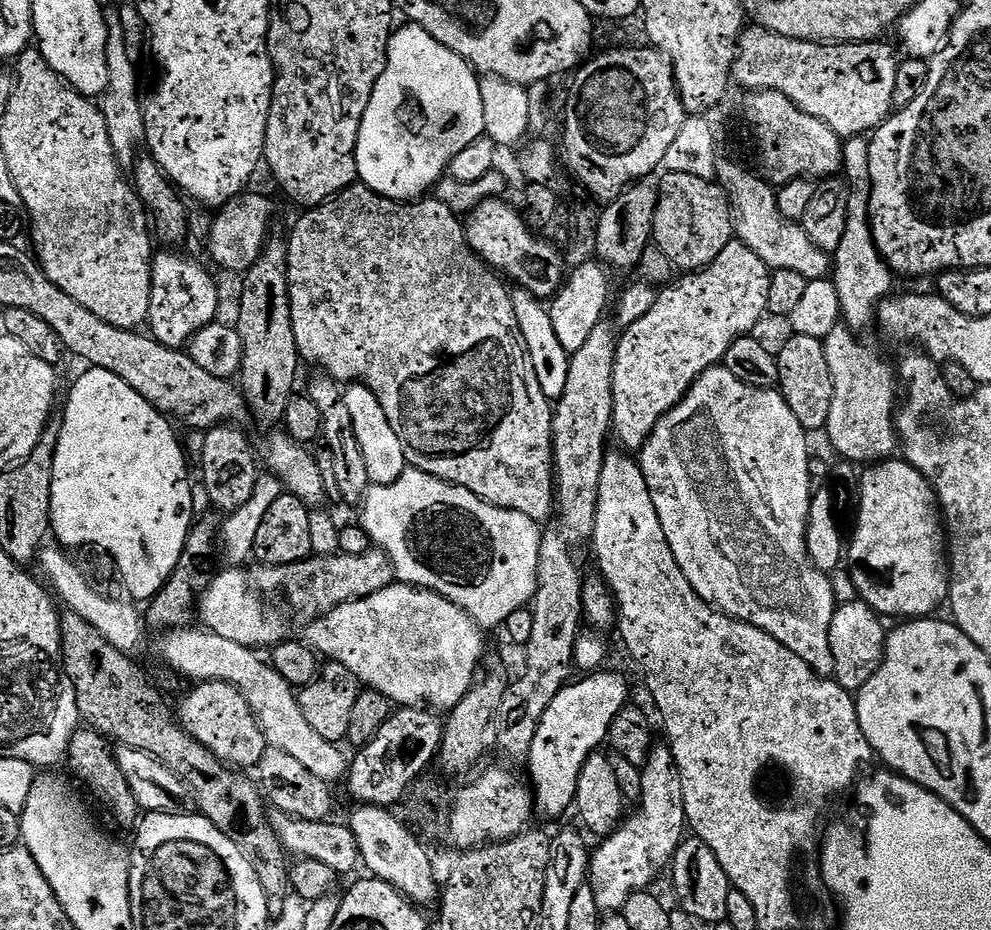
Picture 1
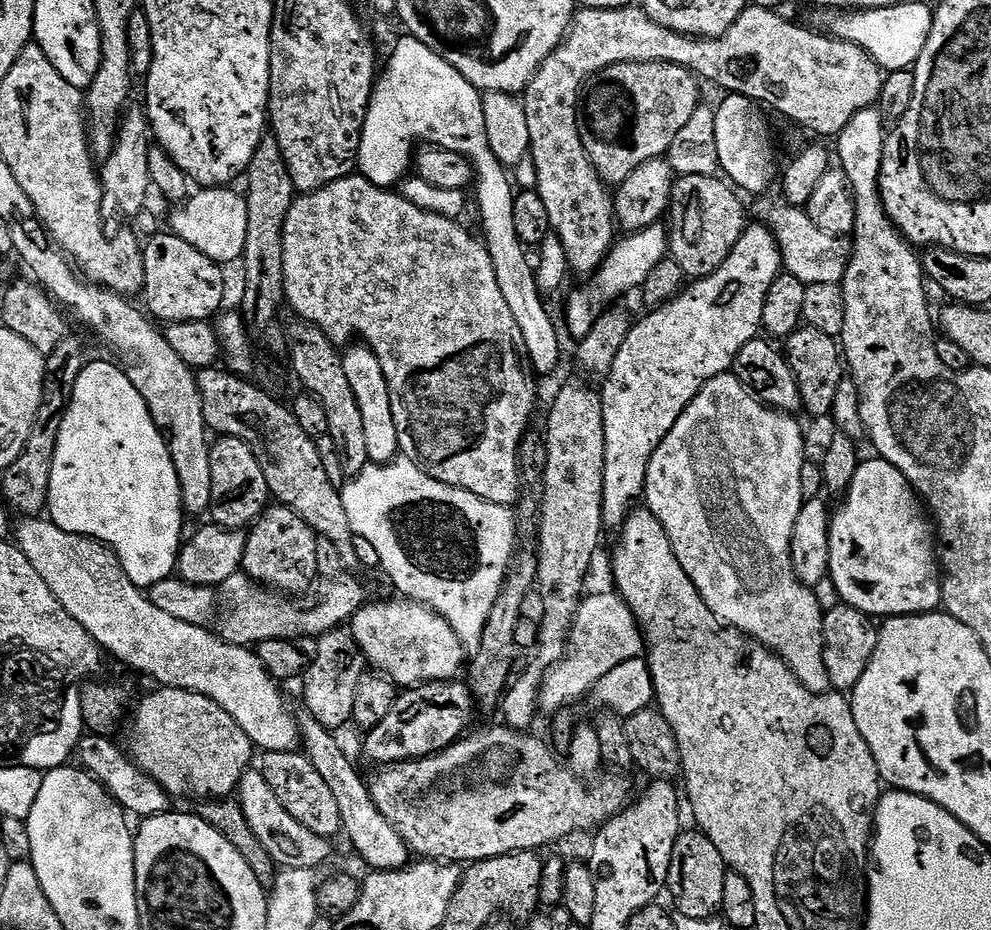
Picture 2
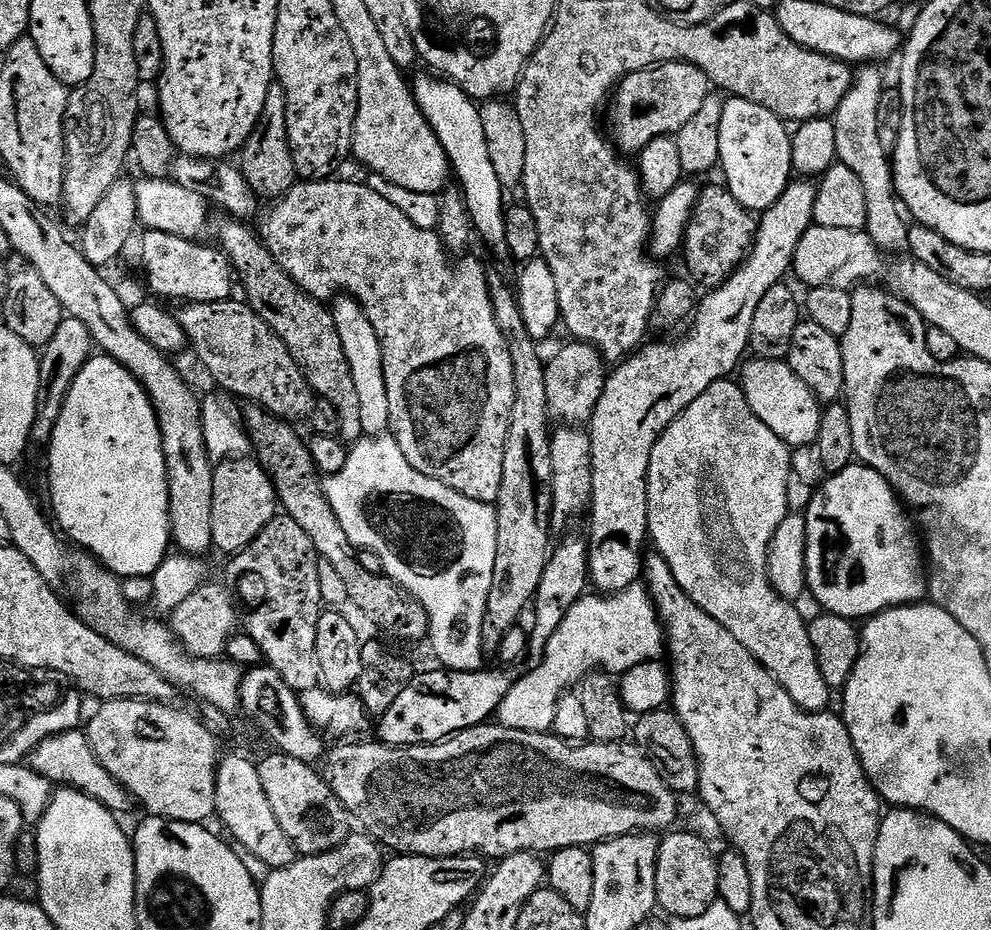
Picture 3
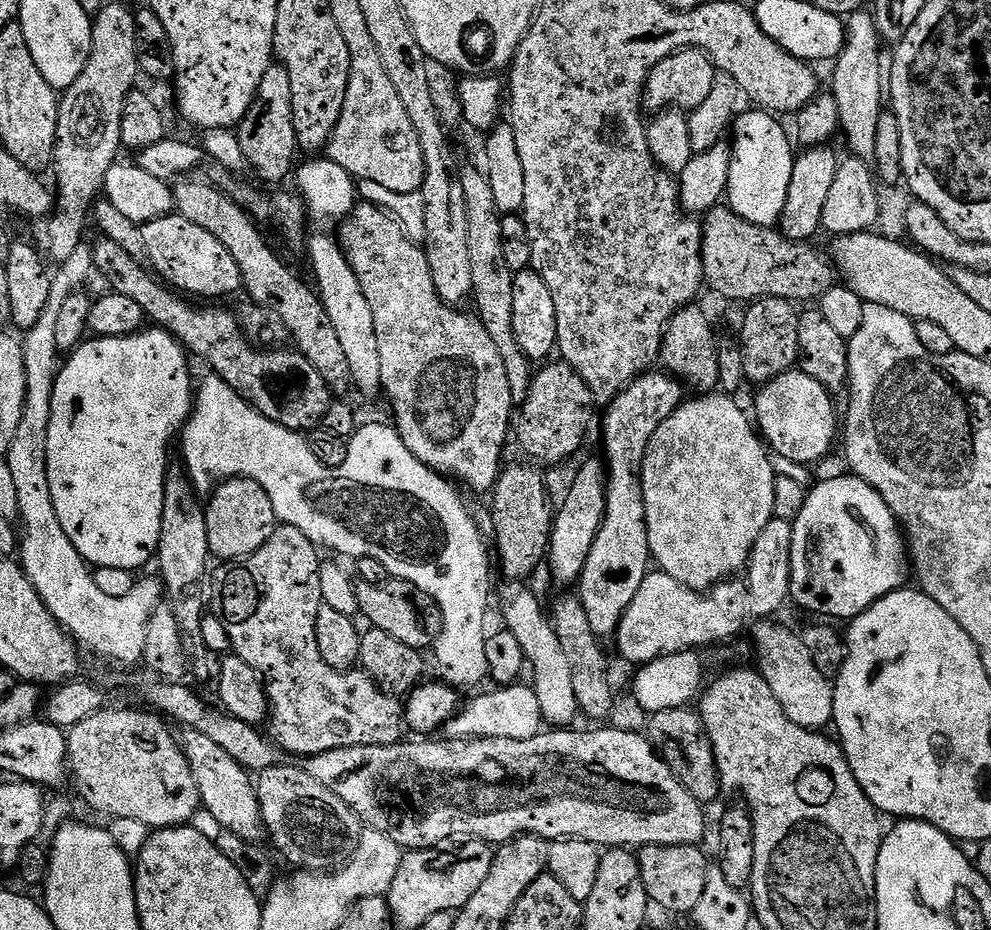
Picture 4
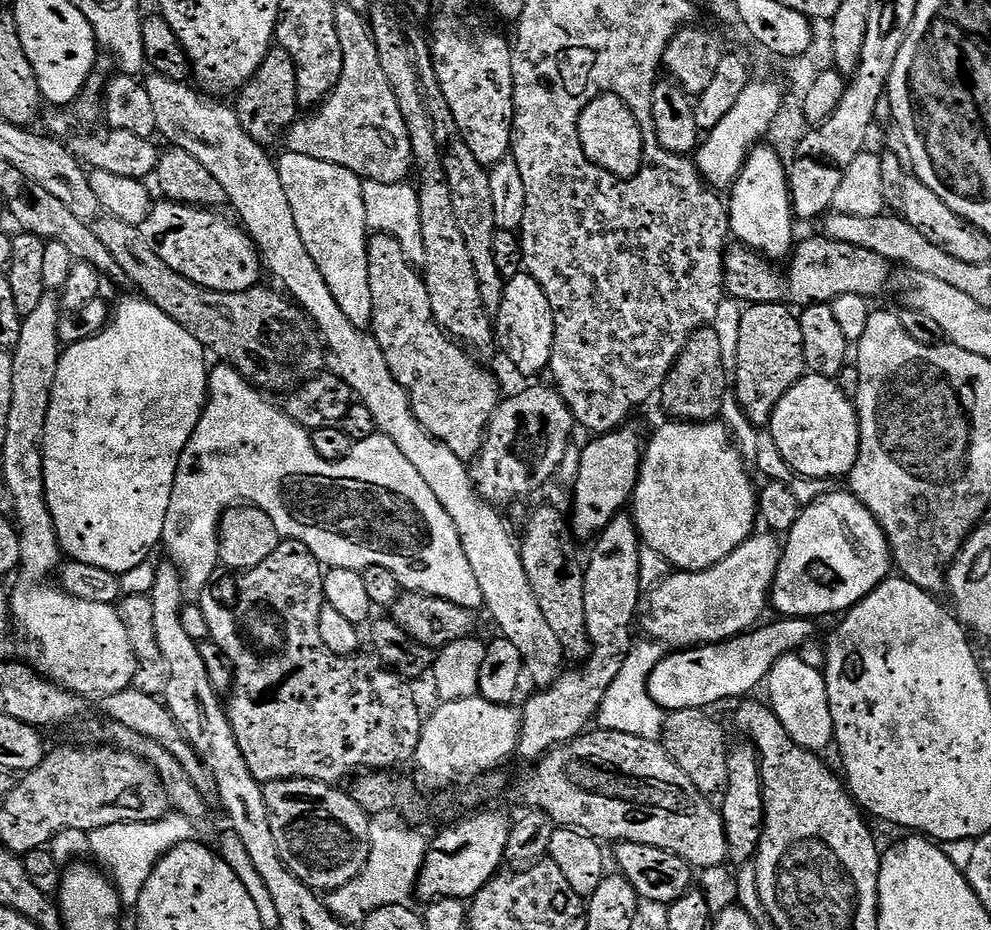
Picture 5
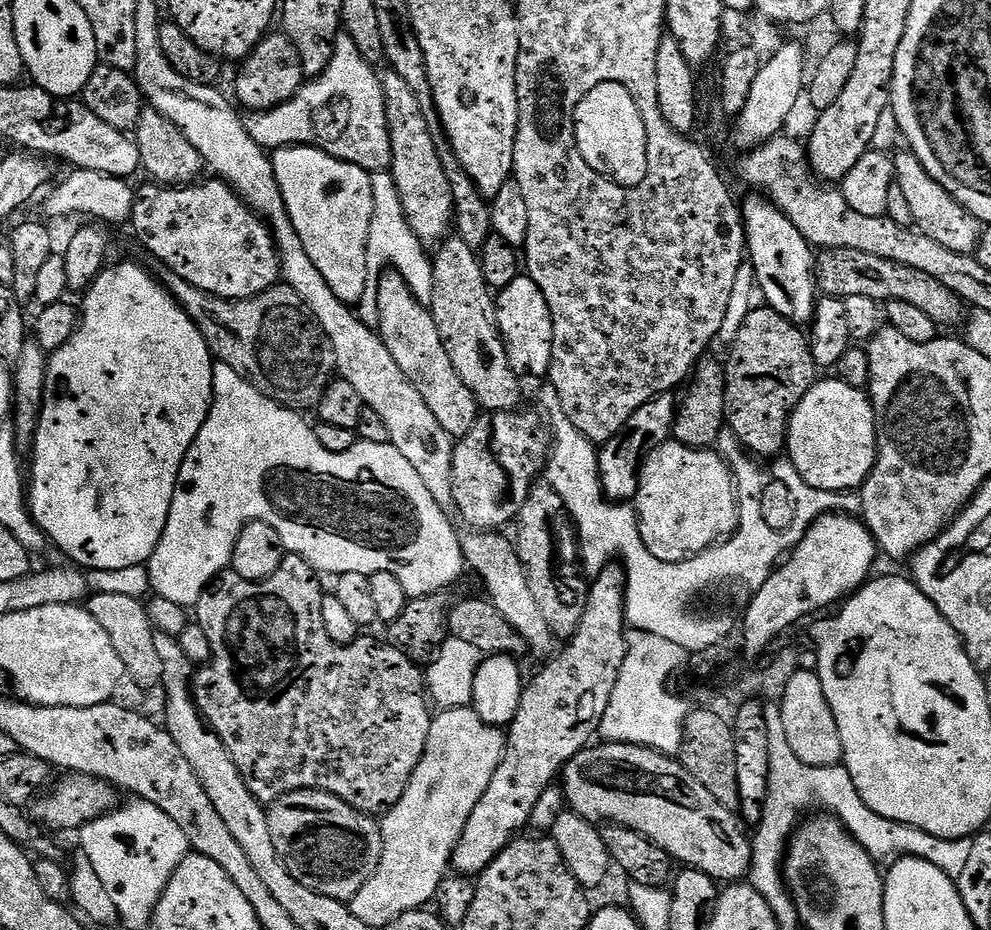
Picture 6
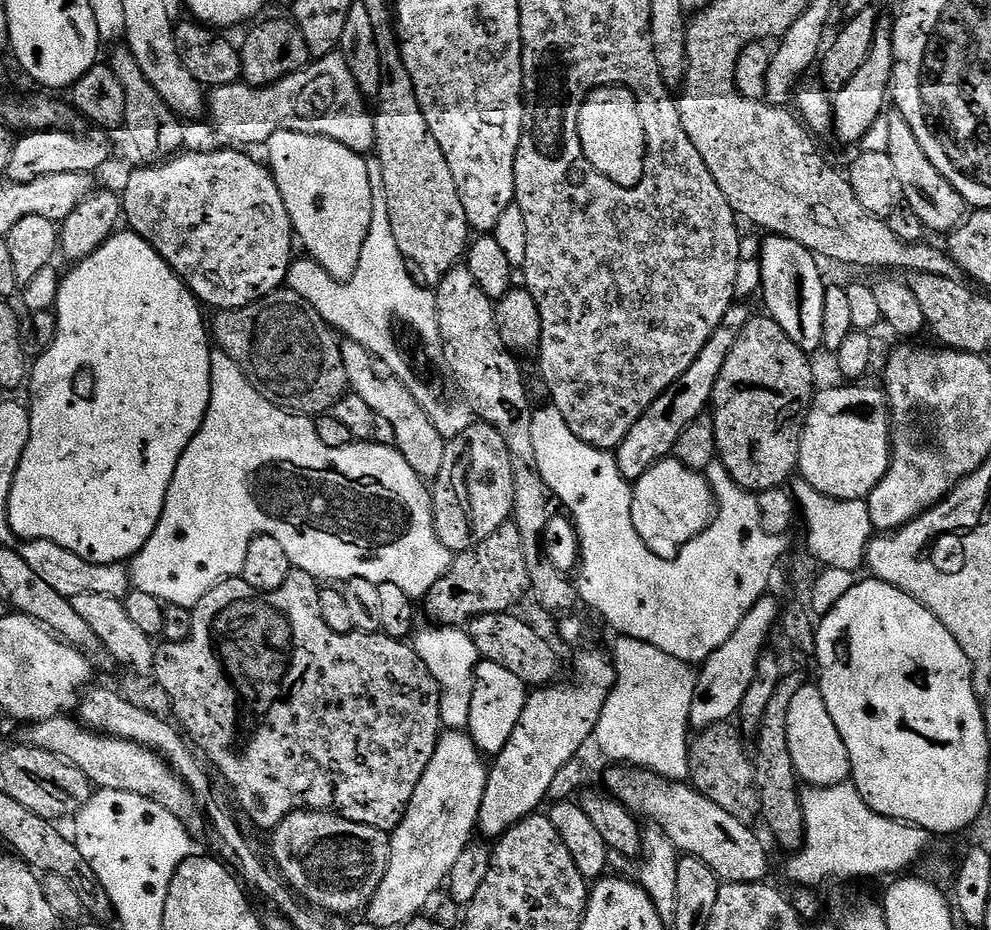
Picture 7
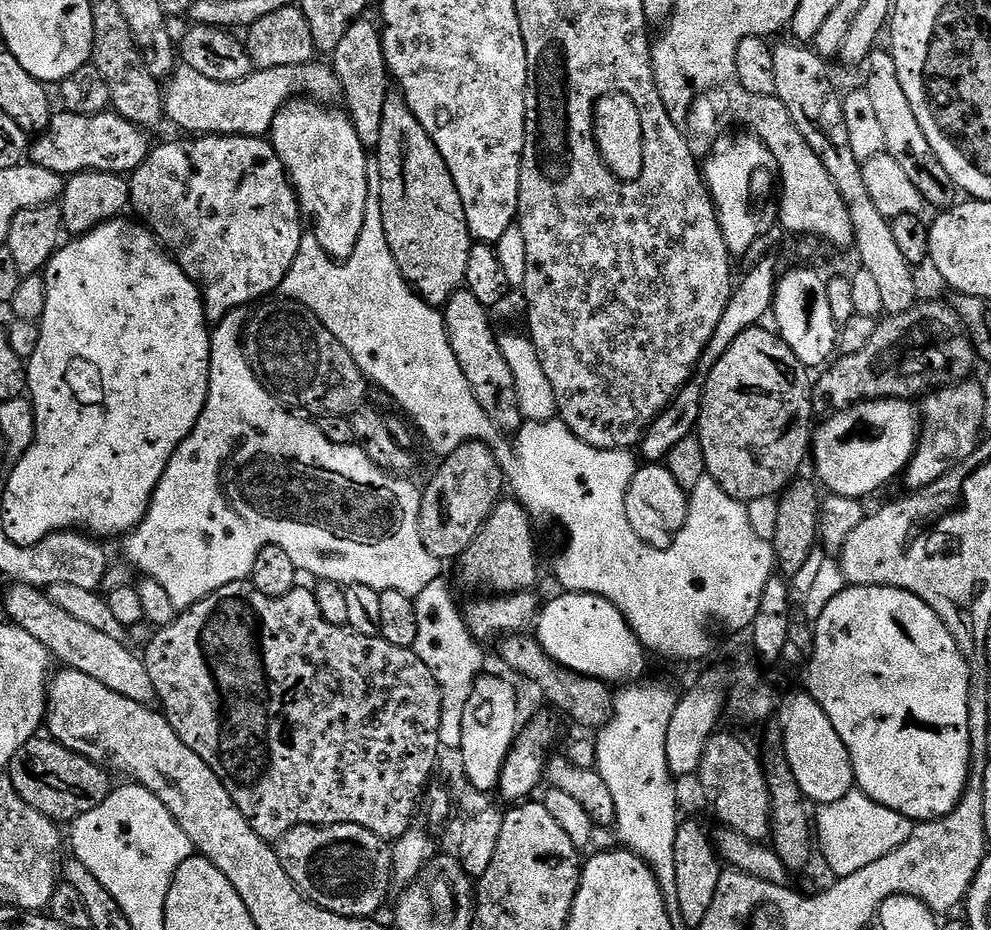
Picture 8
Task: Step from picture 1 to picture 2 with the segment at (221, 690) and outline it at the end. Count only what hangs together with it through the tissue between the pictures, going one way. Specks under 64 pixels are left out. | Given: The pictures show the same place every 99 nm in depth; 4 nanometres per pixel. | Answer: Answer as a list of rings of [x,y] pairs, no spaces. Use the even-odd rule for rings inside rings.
[[[163,686],[155,690],[157,692],[150,693],[137,706],[136,721],[128,728],[126,752],[132,763],[159,784],[169,797],[188,796],[192,791],[204,796],[200,798],[231,797],[239,789],[244,773],[249,771],[251,764],[248,763],[254,760],[254,745],[246,730],[242,730],[242,726],[238,726],[238,722],[234,722],[234,718],[230,718],[222,706],[202,694]]]

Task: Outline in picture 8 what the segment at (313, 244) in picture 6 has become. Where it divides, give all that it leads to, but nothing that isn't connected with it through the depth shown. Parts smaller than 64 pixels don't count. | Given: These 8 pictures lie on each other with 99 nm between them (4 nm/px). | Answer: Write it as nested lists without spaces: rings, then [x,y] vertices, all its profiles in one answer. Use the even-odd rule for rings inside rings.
[[[285,106],[281,108],[279,114],[274,118],[274,122],[272,123],[272,130],[270,133],[270,139],[272,145],[274,146],[274,150],[278,154],[278,158],[282,158],[282,162],[284,163],[284,169],[288,171],[288,177],[292,180],[292,186],[296,190],[296,197],[298,198],[298,202],[300,203],[300,214],[301,217],[306,221],[307,227],[310,229],[311,235],[314,235],[318,238],[318,244],[322,246],[323,250],[329,257],[336,261],[347,260],[347,258],[354,252],[354,250],[358,246],[358,238],[362,234],[362,222],[366,218],[366,198],[368,197],[368,165],[370,163],[370,156],[366,149],[362,146],[362,142],[358,142],[358,134],[354,130],[354,126],[352,125],[352,121],[348,119],[347,115],[343,111],[340,112],[332,112],[336,110],[329,110],[327,107],[324,106],[308,106],[312,108],[296,108],[297,106]]]

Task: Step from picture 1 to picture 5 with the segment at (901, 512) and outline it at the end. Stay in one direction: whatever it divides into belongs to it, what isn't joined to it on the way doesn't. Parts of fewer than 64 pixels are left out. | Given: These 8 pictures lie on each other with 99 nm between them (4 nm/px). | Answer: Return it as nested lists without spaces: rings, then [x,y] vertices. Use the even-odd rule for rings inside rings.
[[[851,491],[828,492],[800,513],[798,522],[786,533],[782,544],[778,574],[772,583],[771,607],[777,608],[781,617],[828,616],[831,612],[843,614],[859,600],[869,596],[893,571],[892,549],[882,526],[866,510],[866,506]]]

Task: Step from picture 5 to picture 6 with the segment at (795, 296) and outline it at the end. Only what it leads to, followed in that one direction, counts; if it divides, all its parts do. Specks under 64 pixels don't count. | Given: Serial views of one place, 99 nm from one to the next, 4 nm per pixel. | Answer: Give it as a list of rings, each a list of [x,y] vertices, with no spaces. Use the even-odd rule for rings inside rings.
[[[826,248],[815,257],[814,267],[816,287],[825,296],[839,300],[874,298],[881,302],[906,302],[924,311],[929,318],[934,318],[934,322],[944,330],[954,327],[960,319],[960,323],[965,319],[966,305],[958,298],[958,294],[942,286],[938,278],[930,278],[930,274],[914,270],[914,266],[902,266],[902,262],[890,262],[890,258],[878,258],[878,254],[866,254],[863,250]]]

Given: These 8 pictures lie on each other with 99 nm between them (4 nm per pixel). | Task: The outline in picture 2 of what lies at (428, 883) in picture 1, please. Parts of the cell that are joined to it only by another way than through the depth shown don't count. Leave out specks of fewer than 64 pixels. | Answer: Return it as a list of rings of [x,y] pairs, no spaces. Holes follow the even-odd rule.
[[[301,711],[298,716],[298,736],[302,741],[303,755],[322,774],[326,786],[334,793],[334,802],[338,802],[338,814],[343,835],[348,835],[352,848],[365,860],[369,869],[389,872],[395,868],[407,868],[410,863],[410,849],[407,843],[396,833],[394,828],[382,818],[382,814],[372,804],[365,780],[363,781],[344,748],[335,740],[333,733],[321,726],[308,711]],[[304,744],[304,748],[303,748]],[[409,856],[409,857],[408,857]]]

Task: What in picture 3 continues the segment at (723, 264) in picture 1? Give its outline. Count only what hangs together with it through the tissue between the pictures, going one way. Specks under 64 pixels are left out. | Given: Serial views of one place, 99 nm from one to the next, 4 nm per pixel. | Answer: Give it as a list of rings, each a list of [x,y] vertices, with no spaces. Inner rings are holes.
[[[793,179],[778,198],[778,202],[774,202],[774,206],[770,206],[762,213],[758,220],[756,240],[753,242],[747,258],[726,283],[711,289],[705,295],[708,297],[705,300],[703,297],[699,301],[694,319],[691,321],[692,329],[689,330],[685,340],[676,340],[673,344],[645,343],[627,360],[619,361],[611,369],[608,381],[604,383],[602,398],[598,398],[598,406],[592,411],[590,421],[592,533],[587,533],[586,539],[588,541],[590,584],[597,593],[621,592],[641,579],[646,563],[644,543],[647,545],[650,540],[648,535],[650,454],[654,450],[658,438],[662,438],[665,430],[686,411],[690,402],[702,398],[702,394],[706,394],[706,390],[710,390],[710,386],[714,386],[714,382],[731,377],[741,367],[750,348],[750,326],[754,326],[754,314],[758,310],[758,302],[762,302],[766,290],[781,283],[785,279],[784,275],[787,272],[789,275],[793,271],[792,259],[798,250],[798,242],[802,242],[806,230],[810,230],[813,226],[816,187],[817,185],[811,179]]]

